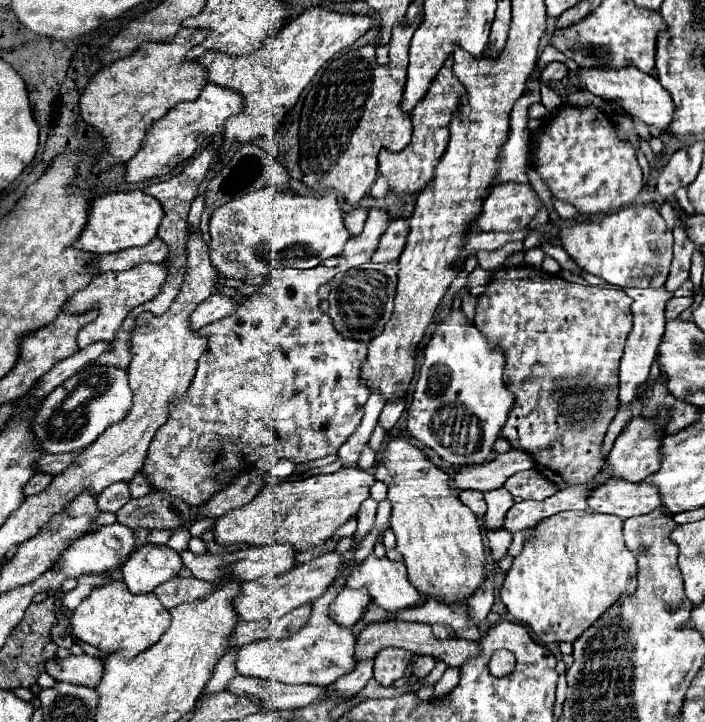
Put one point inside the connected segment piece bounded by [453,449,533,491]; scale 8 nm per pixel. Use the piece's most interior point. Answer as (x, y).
(490, 475)

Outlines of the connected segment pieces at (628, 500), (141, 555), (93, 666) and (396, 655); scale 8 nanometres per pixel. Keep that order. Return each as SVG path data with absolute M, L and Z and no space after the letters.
M607 479L593 487L587 503L593 511L627 519L631 515L653 511L661 505L661 497L653 483L627 483L623 479Z
M143 545L121 567L123 581L133 595L151 593L157 585L175 577L183 567L179 553L167 545Z
M89 655L65 657L65 659L53 657L45 663L45 671L55 681L95 687L101 681L101 675L103 675L103 661L89 657Z
M385 647L375 657L375 675L373 677L381 685L389 687L393 681L403 677L411 659L413 659L411 651L405 651L405 649L399 649L399 647Z

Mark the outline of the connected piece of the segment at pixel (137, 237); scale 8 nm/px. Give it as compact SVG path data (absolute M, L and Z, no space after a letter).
M139 189L125 191L125 193L109 193L109 195L97 197L91 203L87 223L73 247L95 255L117 253L129 247L143 247L157 235L161 219L163 219L163 207L159 207L159 201L151 199Z

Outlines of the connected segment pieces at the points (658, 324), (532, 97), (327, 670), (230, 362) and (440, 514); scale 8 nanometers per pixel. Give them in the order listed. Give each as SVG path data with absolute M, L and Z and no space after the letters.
M627 287L625 291L633 299L633 305L631 305L633 331L629 333L629 339L627 339L627 345L625 345L625 353L621 357L621 373L619 373L619 379L621 379L621 383L619 383L619 387L621 387L619 389L619 403L621 403L621 407L619 409L633 407L637 389L649 377L651 363L657 357L657 347L659 347L663 331L665 331L665 303L673 297L673 291L667 291L665 287L659 287L659 289L653 289L653 287L645 287L645 289Z
M532 72L526 83L526 92L521 96L510 114L510 131L507 147L501 151L497 181L517 181L529 183L525 175L525 165L529 163L530 130L528 128L528 108L540 101L540 72Z
M349 567L343 571L343 575L313 603L313 613L309 623L295 635L273 641L273 639L261 639L255 643L249 643L247 647L241 647L237 651L237 673L245 677L263 677L263 679L275 679L281 683L309 683L309 685L321 685L327 687L335 683L341 675L353 671L355 667L355 635L351 629L339 627L335 621L329 619L327 607L331 599L345 587Z
M371 209L363 233L349 239L341 255L325 259L313 269L289 267L271 271L259 291L239 303L235 313L199 329L199 335L207 337L209 347L199 357L197 375L187 395L175 405L169 421L151 441L149 457L141 469L153 489L183 499L189 507L197 507L231 483L219 481L223 471L239 475L267 455L289 459L295 465L307 463L339 451L355 433L363 419L363 405L369 397L369 389L359 383L359 371L367 359L367 345L339 337L329 315L319 309L317 289L329 283L339 271L367 263L387 225L389 215Z
M391 439L387 443L387 449L381 457L381 463L375 469L375 477L389 485L389 501L393 505L391 511L391 529L397 535L397 551L405 559L405 567L409 573L411 585L425 597L441 601L449 607L465 603L477 587L485 581L487 569L485 569L485 549L481 541L481 527L477 523L475 513L463 505L449 485L449 475L441 469L437 469L431 459L425 457L425 453L417 447L413 447L407 439Z

